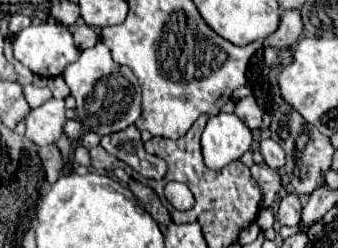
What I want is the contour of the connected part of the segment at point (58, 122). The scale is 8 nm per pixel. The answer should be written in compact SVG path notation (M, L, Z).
M50 98L42 106L30 110L26 118L26 138L32 140L36 146L48 146L58 142L66 124L64 112L64 100L56 98Z

